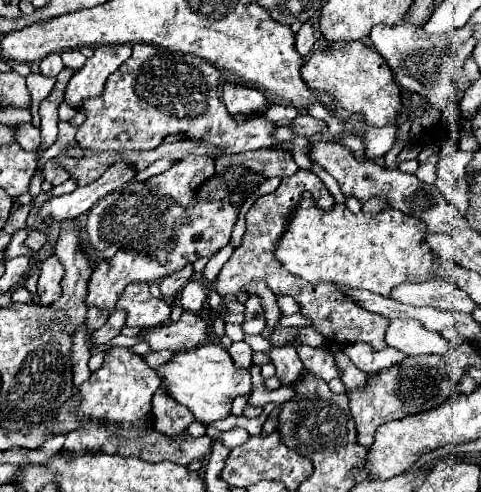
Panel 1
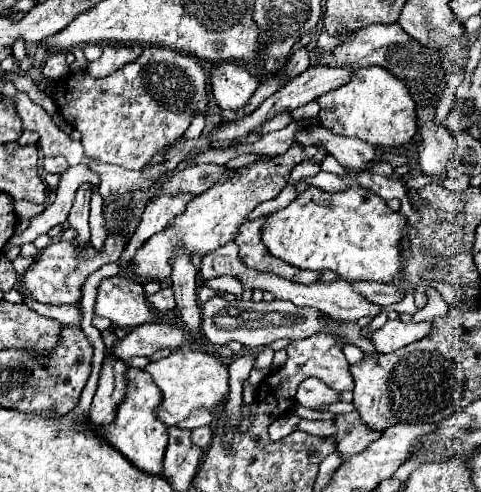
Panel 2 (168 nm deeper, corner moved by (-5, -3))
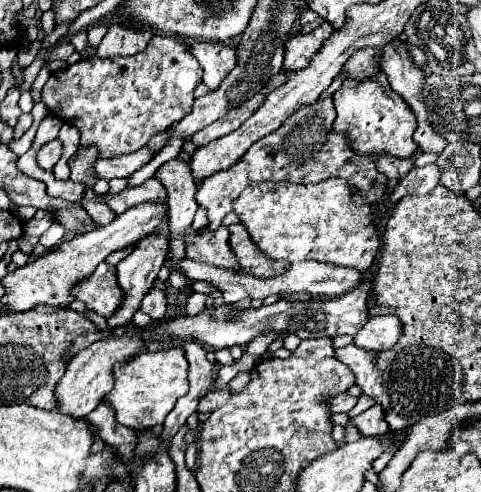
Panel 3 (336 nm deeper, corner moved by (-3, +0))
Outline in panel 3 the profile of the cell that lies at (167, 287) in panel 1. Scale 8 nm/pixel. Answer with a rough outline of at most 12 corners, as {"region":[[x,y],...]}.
{"region":[[151,289],[141,303],[141,311],[151,319],[163,319],[167,297]]}

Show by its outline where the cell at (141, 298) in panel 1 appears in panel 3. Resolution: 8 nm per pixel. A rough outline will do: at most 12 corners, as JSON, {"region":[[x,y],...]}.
{"region":[[99,263],[71,295],[103,317],[123,301],[115,267]]}

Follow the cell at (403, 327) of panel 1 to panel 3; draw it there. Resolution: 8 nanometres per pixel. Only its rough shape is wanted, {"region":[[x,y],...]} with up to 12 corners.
{"region":[[395,315],[371,317],[353,337],[365,351],[387,351],[401,335]]}

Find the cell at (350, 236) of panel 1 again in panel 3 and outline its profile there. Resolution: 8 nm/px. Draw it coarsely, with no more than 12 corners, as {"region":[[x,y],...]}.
{"region":[[343,179],[257,183],[233,203],[273,261],[367,271],[373,209]]}

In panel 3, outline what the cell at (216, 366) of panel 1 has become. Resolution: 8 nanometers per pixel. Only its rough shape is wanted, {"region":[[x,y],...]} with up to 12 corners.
{"region":[[181,349],[113,367],[105,403],[135,431],[163,423],[187,393]]}

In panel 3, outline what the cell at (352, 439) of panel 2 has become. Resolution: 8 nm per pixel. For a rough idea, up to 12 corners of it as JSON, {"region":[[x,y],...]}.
{"region":[[379,405],[353,417],[361,435],[389,433]]}

